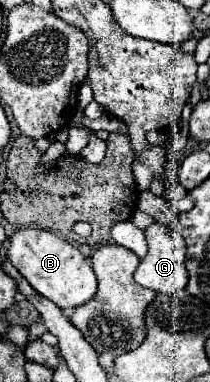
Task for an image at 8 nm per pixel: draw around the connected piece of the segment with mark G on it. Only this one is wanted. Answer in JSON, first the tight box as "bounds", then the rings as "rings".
{"bounds":[135,223,187,295],"rings":[[[153,223],[145,229],[145,237],[149,243],[149,253],[141,259],[137,271],[135,271],[135,281],[141,287],[161,291],[167,295],[175,295],[185,291],[187,287],[187,269],[185,269],[185,239],[169,229],[167,225]]]}

